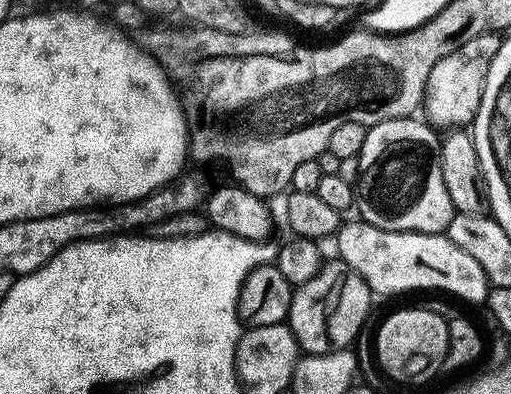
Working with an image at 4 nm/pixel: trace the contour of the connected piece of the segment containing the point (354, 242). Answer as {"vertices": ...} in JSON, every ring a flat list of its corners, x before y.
{"vertices":[[354,219,342,226,337,234,338,256,353,271,365,279,365,283,376,294,407,293,410,289,444,289,463,301,488,300,489,282,477,267,477,259,465,255,445,235,437,233,405,233,396,235]]}

